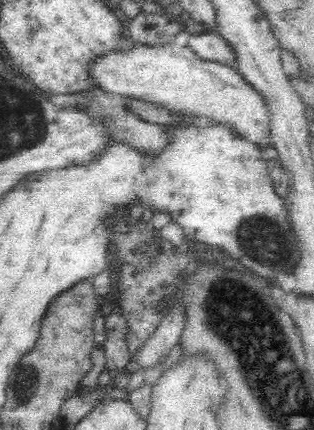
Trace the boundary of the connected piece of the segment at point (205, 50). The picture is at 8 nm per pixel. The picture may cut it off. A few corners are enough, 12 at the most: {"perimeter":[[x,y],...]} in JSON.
{"perimeter":[[217,31],[188,43],[207,60],[232,67],[237,49]]}

